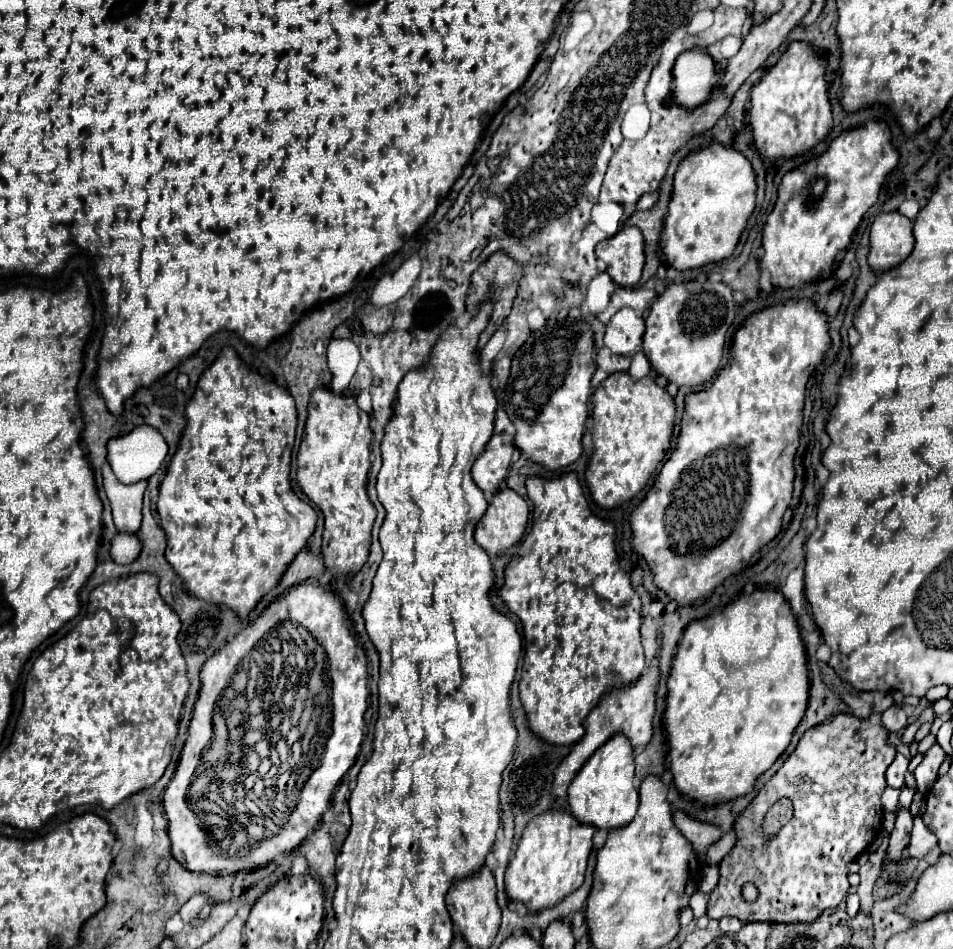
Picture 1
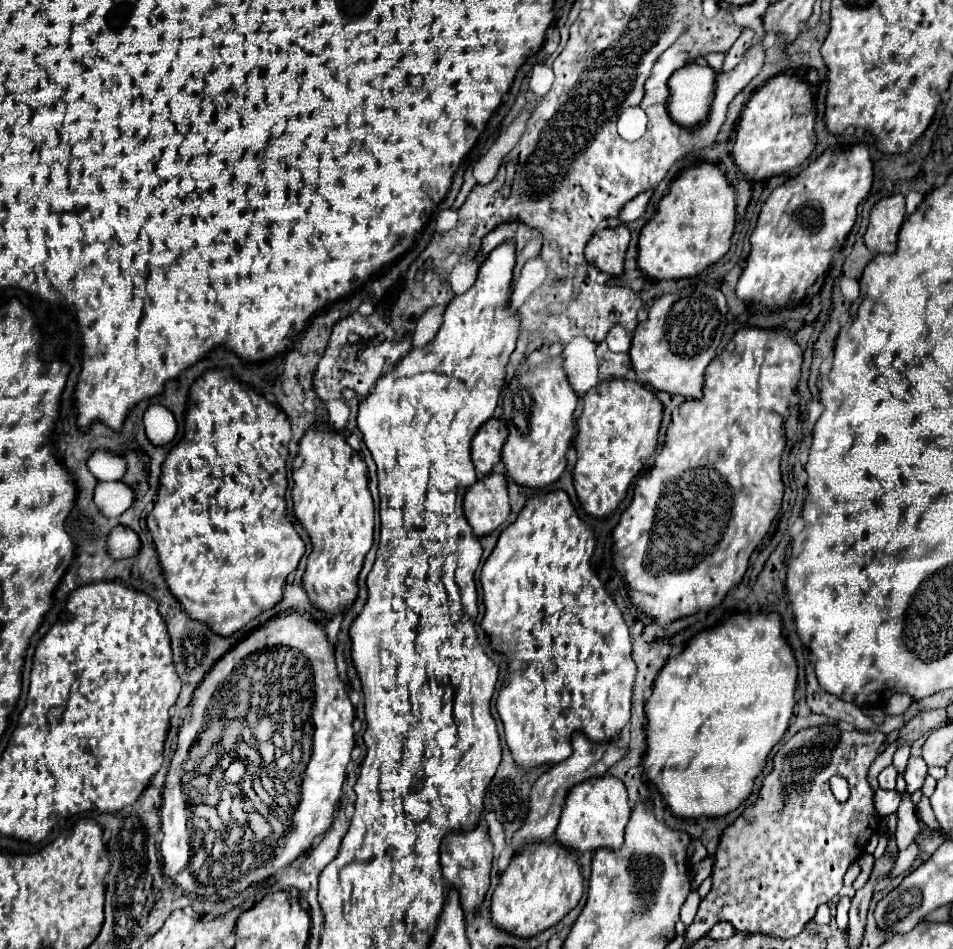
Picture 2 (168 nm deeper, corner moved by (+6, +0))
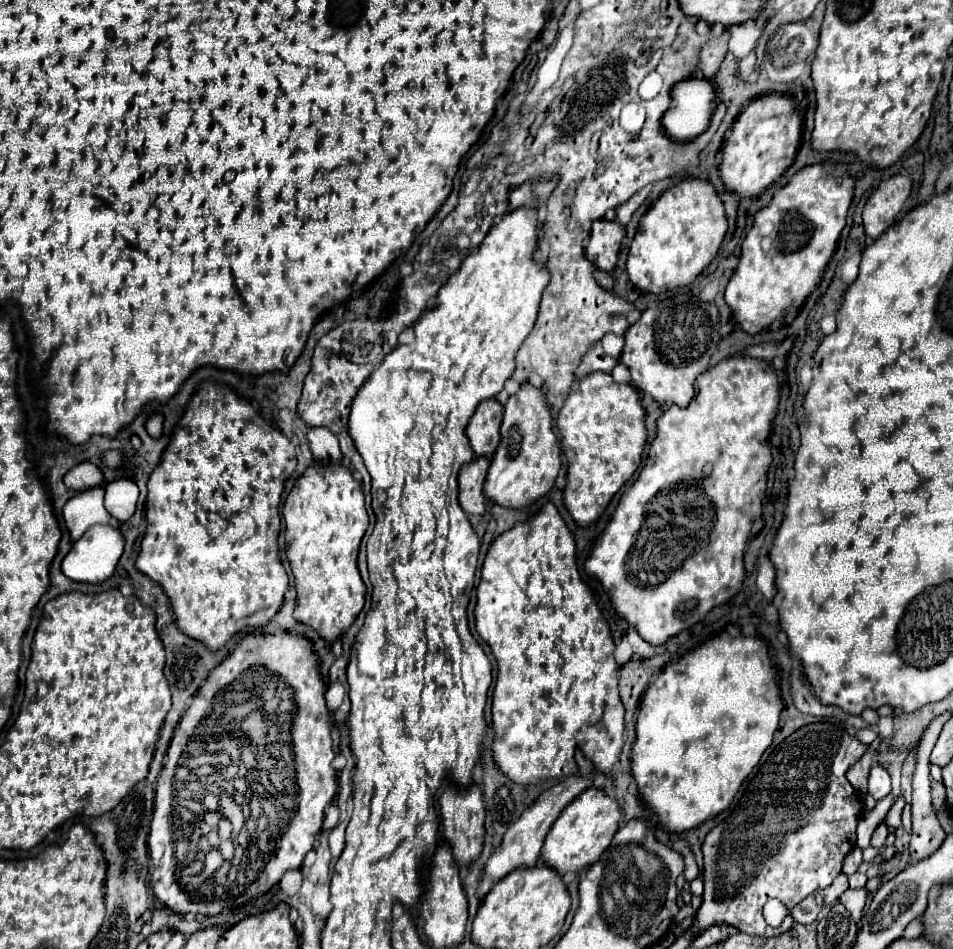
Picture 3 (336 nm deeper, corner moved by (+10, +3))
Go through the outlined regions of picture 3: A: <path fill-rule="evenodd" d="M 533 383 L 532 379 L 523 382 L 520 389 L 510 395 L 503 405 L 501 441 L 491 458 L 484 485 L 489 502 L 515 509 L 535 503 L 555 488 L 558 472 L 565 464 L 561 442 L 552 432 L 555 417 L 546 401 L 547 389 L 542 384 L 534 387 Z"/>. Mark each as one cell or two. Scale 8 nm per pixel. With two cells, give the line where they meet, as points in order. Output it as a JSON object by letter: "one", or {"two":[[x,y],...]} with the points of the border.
{"A":"one"}

